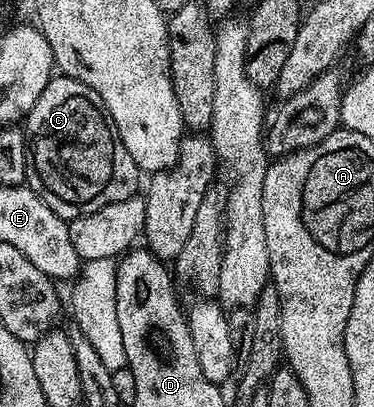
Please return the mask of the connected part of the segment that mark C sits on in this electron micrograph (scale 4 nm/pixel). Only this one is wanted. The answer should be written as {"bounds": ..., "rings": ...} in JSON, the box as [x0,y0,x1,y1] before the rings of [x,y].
{"bounds":[24,74,140,222],"rings":[[[61,74],[51,78],[48,86],[42,88],[40,98],[36,98],[36,106],[32,106],[30,113],[24,117],[24,131],[26,134],[26,184],[60,219],[69,222],[84,214],[92,214],[92,210],[100,210],[100,206],[108,206],[108,202],[124,202],[124,198],[133,196],[139,191],[140,169],[136,166],[136,162],[132,162],[132,154],[128,154],[128,150],[124,150],[124,142],[120,142],[118,131],[114,129],[114,124],[110,121],[110,115],[106,112],[100,94],[96,94],[96,90],[84,86],[84,82]]]}

